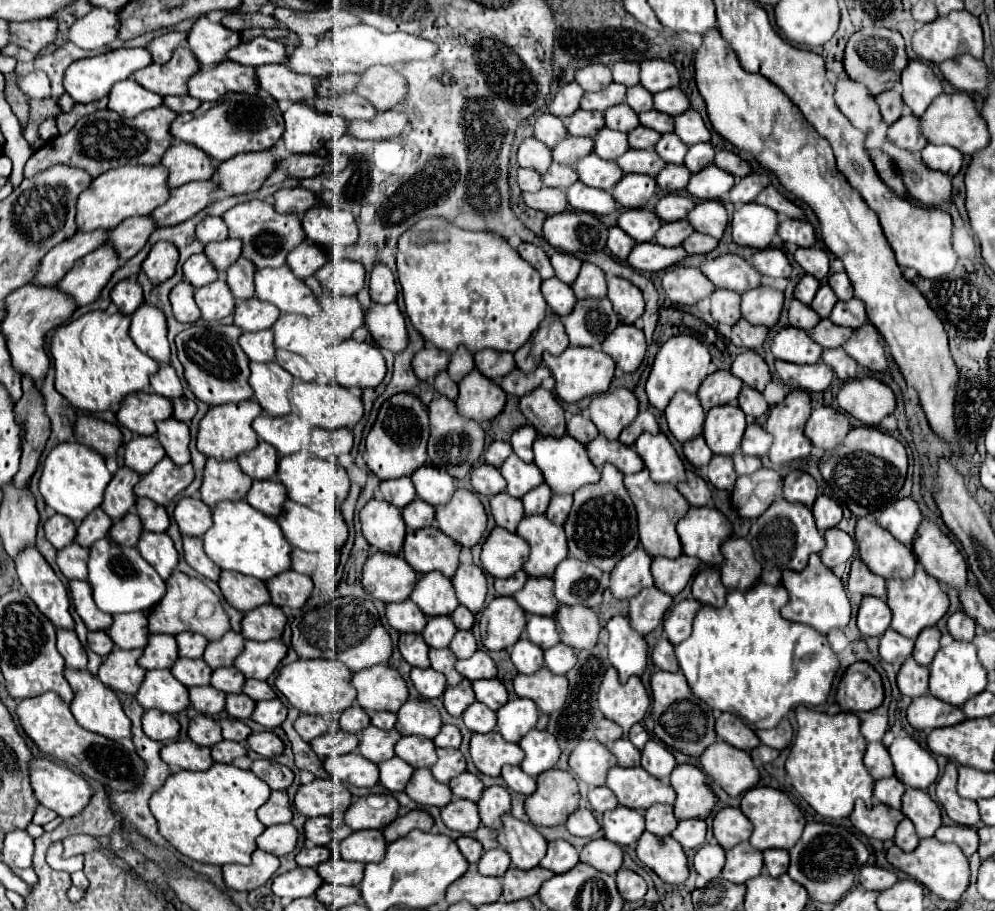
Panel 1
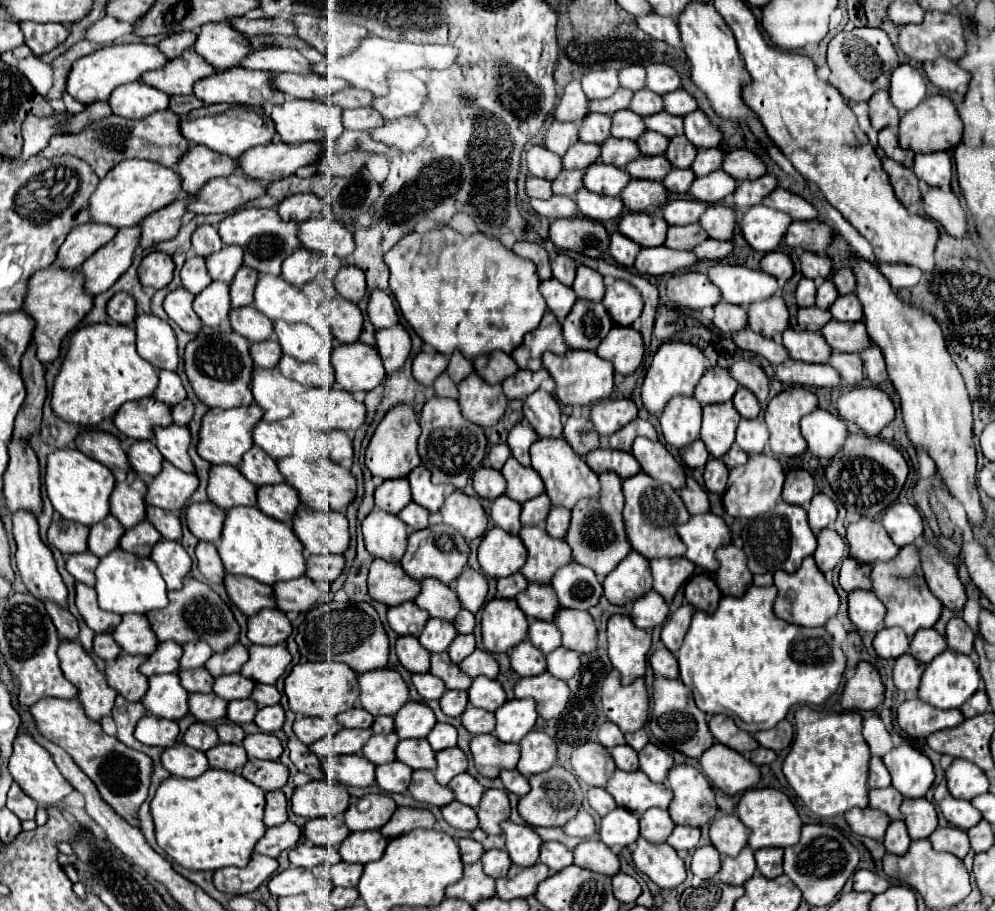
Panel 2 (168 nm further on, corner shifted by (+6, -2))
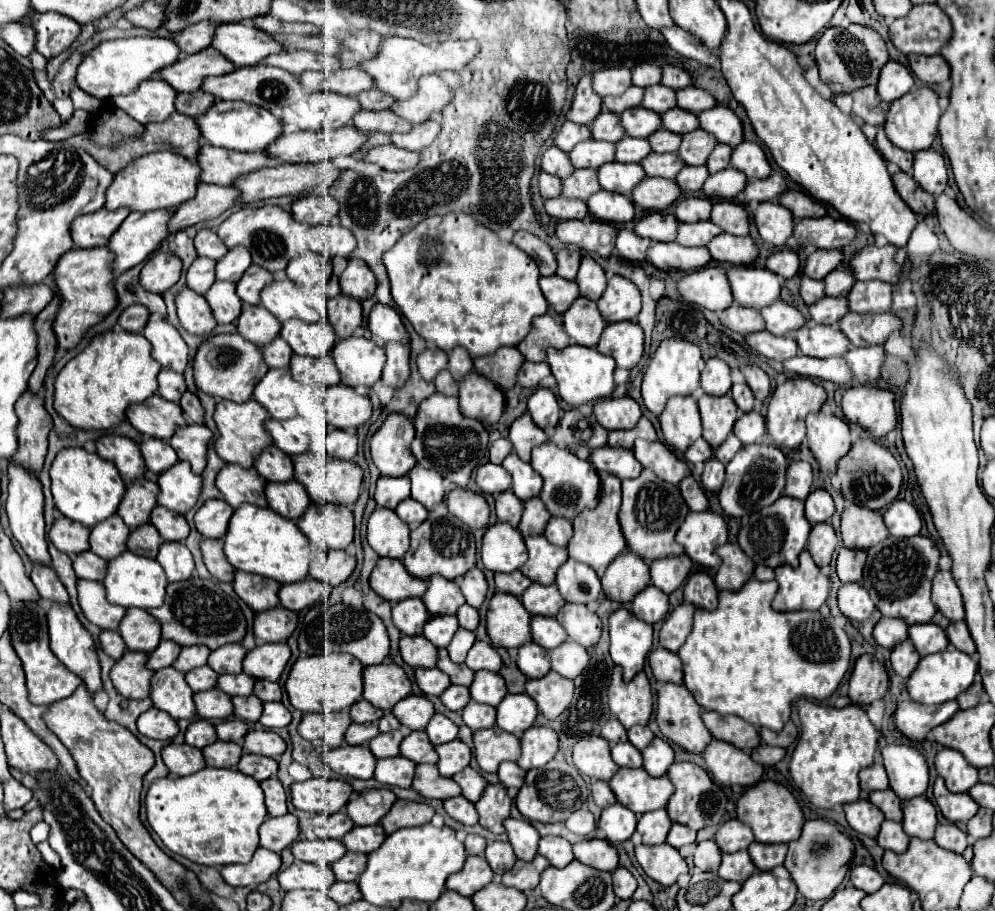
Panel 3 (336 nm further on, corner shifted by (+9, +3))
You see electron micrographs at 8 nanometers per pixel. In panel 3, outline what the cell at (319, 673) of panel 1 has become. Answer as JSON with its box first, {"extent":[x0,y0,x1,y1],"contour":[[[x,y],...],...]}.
{"extent":[286,654,364,712],"contour":[[[320,654],[302,656],[290,670],[286,692],[290,704],[300,712],[336,712],[350,708],[362,698],[362,670],[364,666],[350,654]]]}

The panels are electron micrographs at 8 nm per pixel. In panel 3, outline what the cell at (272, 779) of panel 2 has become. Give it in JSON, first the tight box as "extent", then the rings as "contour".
{"extent":[238,754,278,782],"contour":[[[244,754],[242,760],[238,762],[238,770],[244,772],[246,776],[256,778],[258,782],[276,776],[278,772],[278,762],[268,756],[258,756],[258,754]]]}

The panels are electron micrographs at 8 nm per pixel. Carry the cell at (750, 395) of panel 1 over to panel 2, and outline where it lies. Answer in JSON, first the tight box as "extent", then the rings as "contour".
{"extent":[733,387,761,419],"contour":[[[745,387],[737,389],[737,393],[733,397],[733,405],[741,413],[741,417],[745,417],[745,419],[755,419],[759,415],[759,411],[761,411],[761,405],[759,405],[757,397]]]}

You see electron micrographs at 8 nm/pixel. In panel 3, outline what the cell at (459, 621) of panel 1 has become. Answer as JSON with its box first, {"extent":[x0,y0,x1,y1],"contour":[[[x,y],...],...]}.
{"extent":[456,604,480,630],"contour":[[[468,604],[460,606],[460,612],[456,612],[456,616],[458,616],[460,626],[466,628],[466,630],[476,630],[476,626],[478,626],[478,622],[480,622],[478,610],[472,608],[472,606],[468,606]]]}

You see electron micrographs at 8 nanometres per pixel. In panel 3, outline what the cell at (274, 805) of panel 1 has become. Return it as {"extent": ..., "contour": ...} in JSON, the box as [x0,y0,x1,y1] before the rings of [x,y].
{"extent":[262,776,286,816],"contour":[[[274,776],[262,782],[262,790],[264,790],[264,798],[266,798],[266,808],[270,816],[284,816],[286,810],[286,792],[282,782]]]}

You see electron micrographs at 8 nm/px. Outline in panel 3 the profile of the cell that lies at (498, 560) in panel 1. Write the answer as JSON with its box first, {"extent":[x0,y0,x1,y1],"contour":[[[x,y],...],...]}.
{"extent":[482,522,528,572],"contour":[[[508,522],[492,524],[482,540],[482,562],[492,572],[520,570],[528,560],[522,534]]]}

